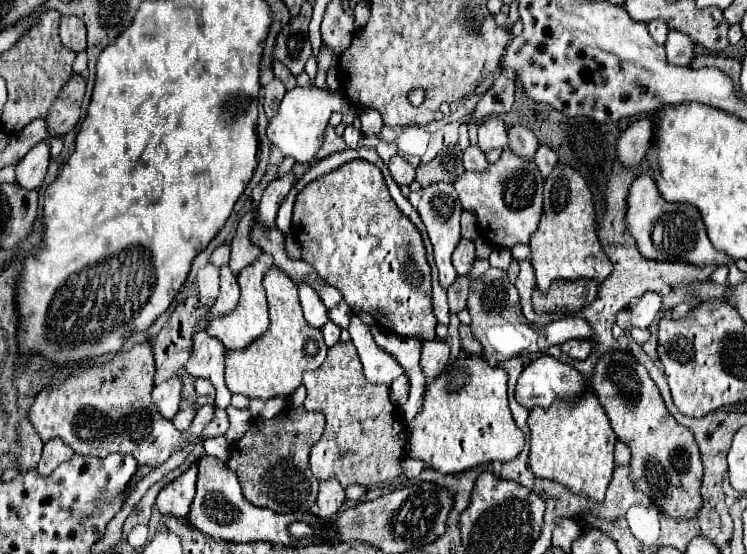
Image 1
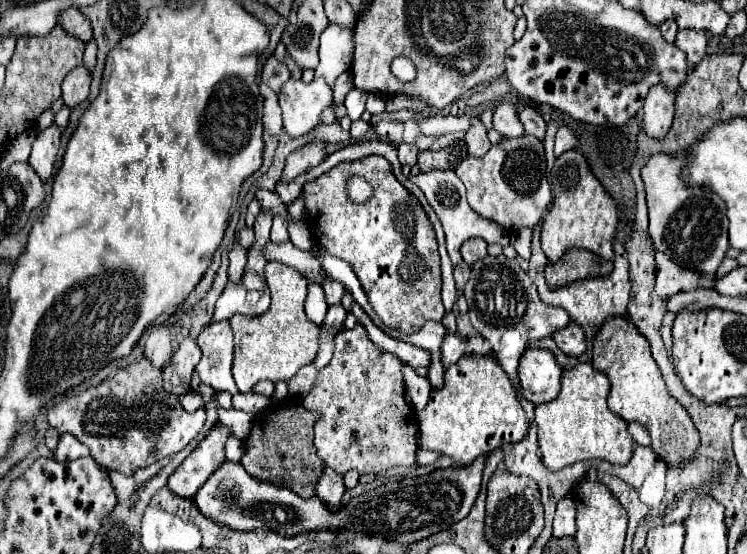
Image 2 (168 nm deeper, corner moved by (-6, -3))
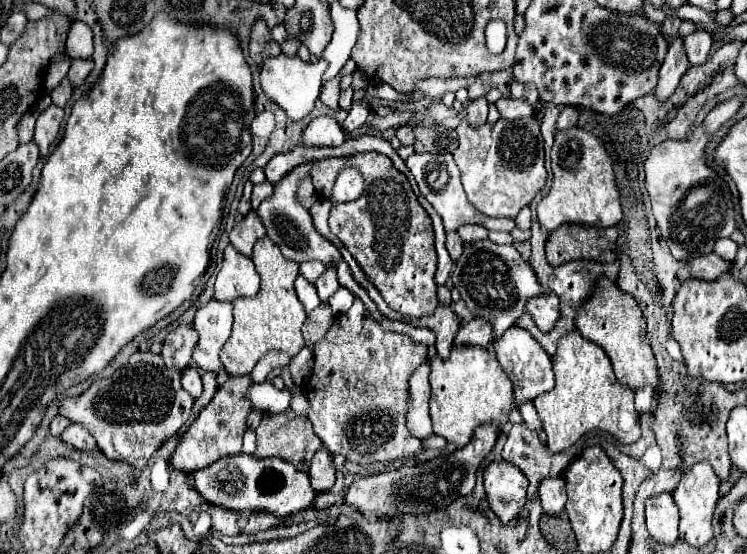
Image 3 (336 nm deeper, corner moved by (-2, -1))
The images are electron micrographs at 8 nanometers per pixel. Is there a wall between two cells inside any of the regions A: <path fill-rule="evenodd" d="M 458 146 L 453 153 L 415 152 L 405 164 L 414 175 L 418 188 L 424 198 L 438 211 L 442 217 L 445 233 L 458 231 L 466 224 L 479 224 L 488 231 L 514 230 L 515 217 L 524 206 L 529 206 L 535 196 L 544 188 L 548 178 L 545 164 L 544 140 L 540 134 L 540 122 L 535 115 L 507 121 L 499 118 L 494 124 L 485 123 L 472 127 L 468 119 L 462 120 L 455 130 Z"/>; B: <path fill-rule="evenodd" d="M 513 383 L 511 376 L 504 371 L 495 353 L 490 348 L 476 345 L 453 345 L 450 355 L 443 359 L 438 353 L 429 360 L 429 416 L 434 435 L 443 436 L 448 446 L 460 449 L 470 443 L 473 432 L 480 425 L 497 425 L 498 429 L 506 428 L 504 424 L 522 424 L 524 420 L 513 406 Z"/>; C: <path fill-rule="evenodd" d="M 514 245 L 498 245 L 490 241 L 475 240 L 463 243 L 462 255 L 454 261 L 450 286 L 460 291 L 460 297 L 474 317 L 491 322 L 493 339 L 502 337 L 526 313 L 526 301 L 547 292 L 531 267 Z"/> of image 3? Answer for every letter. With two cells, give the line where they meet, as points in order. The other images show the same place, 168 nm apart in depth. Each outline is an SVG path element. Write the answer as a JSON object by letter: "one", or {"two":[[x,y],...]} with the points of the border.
{"A":{"two":[[453,153],[466,197],[483,213],[514,218]]},"B":"one","C":"one"}

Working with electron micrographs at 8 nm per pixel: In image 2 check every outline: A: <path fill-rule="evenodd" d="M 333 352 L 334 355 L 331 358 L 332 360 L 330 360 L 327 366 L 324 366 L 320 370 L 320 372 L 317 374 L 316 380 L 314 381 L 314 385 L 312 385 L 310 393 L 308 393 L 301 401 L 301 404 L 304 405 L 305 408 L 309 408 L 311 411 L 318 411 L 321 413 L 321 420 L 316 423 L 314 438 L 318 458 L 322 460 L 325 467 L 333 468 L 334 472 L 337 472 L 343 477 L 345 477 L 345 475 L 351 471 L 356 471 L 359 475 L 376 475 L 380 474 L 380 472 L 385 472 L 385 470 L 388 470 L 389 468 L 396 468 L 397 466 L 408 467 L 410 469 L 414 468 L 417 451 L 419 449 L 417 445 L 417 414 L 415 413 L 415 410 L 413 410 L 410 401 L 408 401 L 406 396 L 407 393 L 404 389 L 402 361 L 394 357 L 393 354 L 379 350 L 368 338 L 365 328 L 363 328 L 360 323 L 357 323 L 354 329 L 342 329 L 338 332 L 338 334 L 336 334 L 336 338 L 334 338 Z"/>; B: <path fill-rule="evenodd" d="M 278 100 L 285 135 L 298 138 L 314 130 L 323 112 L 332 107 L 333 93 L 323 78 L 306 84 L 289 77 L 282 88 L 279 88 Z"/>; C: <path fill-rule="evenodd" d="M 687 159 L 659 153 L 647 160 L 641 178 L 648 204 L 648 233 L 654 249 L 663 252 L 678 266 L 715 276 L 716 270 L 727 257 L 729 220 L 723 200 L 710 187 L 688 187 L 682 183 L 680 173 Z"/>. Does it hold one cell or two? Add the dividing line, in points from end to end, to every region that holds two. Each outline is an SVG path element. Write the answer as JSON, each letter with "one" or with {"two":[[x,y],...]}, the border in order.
{"A":"one","B":"one","C":"one"}

